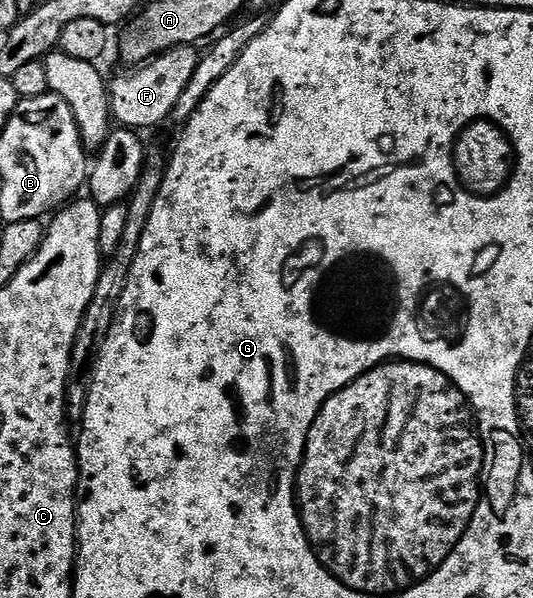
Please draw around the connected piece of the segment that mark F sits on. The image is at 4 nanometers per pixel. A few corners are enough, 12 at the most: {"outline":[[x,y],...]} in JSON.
{"outline":[[173,47],[109,83],[125,129],[165,123],[196,71]]}

